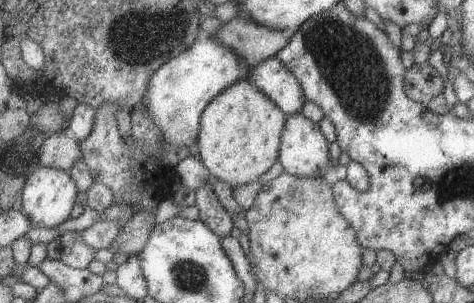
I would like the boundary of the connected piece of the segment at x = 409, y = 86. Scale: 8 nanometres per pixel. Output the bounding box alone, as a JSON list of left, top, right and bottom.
[403,61,445,105]

